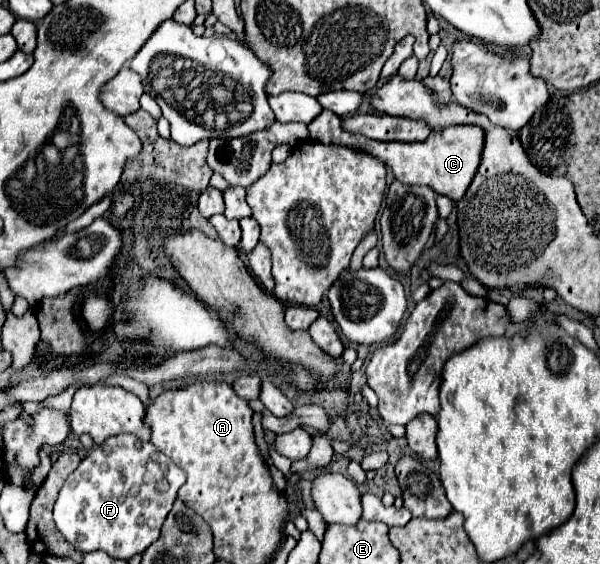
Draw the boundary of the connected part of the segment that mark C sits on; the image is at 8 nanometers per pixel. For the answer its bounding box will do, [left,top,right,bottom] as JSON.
[309,110,483,200]

